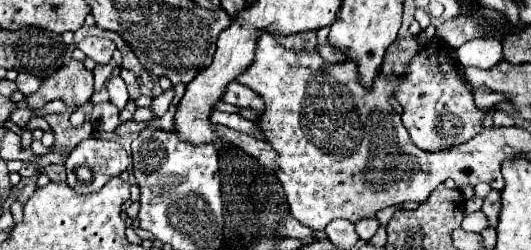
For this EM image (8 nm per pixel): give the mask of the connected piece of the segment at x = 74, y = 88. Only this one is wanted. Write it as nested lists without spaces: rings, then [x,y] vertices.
[[[70,61],[70,65],[44,77],[40,89],[26,99],[30,109],[40,109],[48,101],[60,99],[66,105],[82,105],[90,101],[94,85],[94,73],[84,67],[82,61]]]

